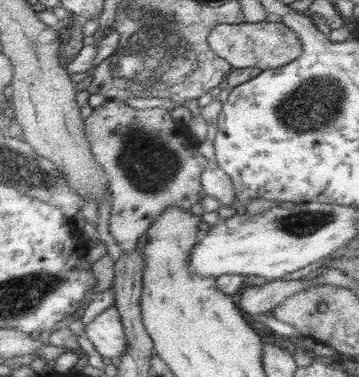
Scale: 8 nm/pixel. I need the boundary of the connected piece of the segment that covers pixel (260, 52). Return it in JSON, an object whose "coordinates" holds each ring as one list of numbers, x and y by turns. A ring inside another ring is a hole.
{"coordinates":[[220,23,213,28,208,38,214,53,228,61,233,68,257,67,258,69,278,69,303,52,302,40,298,34,282,23]]}

